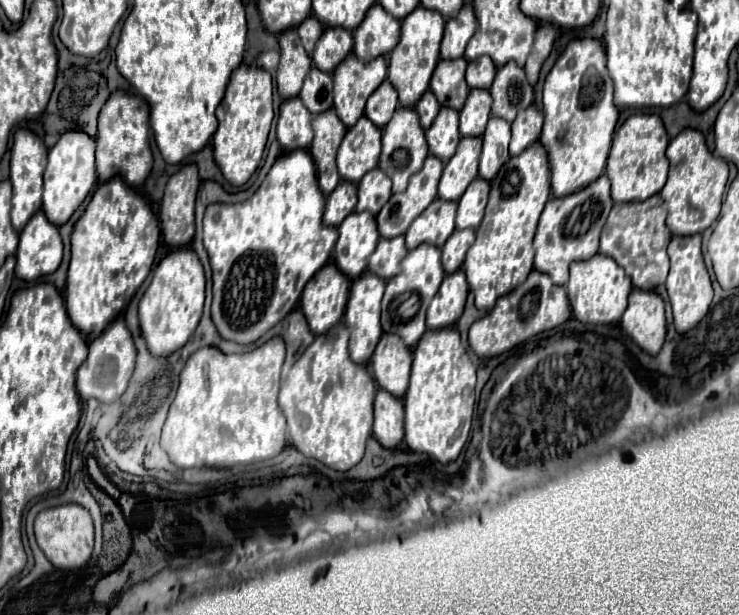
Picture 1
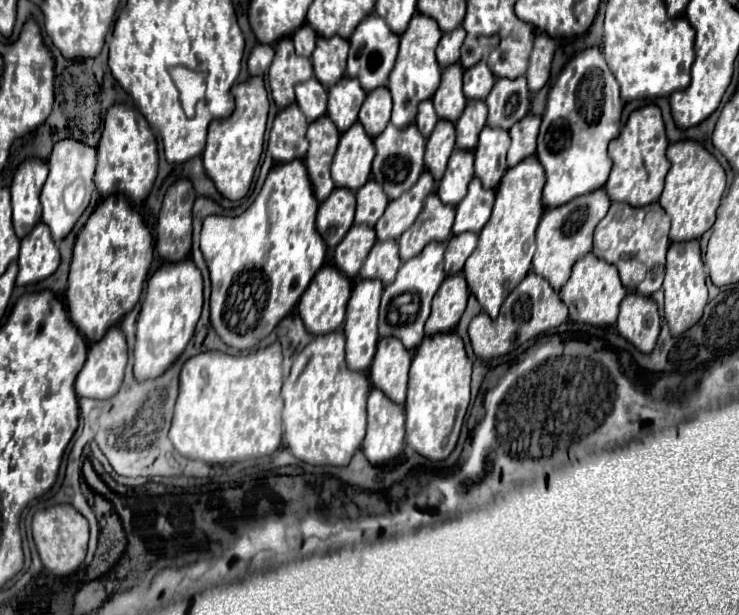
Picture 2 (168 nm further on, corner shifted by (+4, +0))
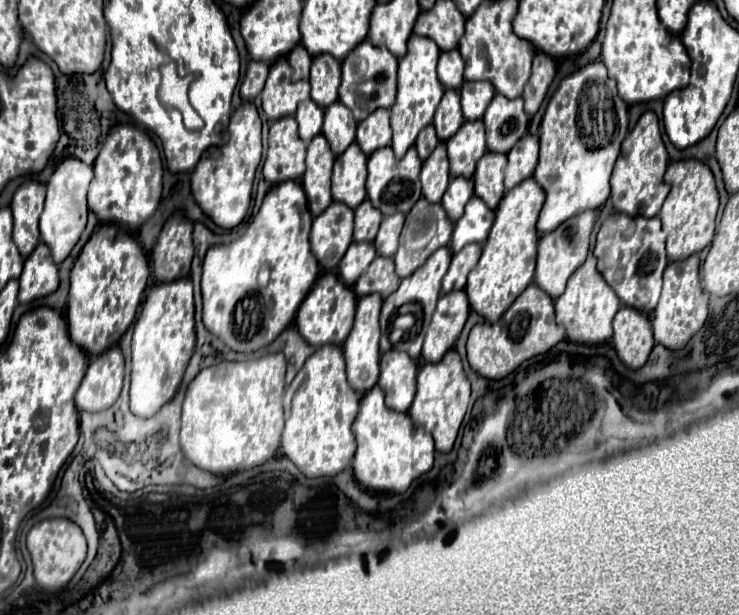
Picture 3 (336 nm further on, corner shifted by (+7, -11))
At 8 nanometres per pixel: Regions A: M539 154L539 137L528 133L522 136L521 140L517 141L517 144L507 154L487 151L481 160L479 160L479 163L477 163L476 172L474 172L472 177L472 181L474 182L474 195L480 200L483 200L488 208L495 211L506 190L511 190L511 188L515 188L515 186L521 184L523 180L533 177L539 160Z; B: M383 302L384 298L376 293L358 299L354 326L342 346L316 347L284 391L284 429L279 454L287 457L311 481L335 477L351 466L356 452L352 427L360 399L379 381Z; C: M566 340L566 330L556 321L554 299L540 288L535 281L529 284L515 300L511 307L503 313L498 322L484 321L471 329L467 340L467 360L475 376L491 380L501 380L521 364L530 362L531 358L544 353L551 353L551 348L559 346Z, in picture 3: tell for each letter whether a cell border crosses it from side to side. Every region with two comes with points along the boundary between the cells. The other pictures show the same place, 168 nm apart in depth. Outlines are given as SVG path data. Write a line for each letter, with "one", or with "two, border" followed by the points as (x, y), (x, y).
A: two, border (506, 154), (507, 163), (503, 172), (503, 186), (506, 189)
B: two, border (342, 346), (346, 381), (361, 395)
C: one

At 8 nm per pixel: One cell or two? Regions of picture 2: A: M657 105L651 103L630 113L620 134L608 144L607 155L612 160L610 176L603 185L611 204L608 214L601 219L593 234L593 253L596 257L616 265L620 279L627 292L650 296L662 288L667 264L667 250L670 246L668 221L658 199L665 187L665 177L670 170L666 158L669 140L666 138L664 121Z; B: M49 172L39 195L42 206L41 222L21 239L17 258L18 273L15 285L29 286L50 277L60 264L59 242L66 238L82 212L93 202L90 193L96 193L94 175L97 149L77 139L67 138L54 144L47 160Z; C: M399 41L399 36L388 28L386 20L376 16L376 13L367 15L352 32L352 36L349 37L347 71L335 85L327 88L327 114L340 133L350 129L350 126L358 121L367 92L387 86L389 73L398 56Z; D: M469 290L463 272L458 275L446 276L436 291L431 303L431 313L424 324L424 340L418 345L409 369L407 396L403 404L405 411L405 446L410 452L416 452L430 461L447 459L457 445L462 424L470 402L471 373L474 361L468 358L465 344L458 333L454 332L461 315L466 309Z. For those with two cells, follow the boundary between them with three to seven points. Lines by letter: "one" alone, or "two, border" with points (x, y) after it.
A: two, border (611, 202), (625, 202), (633, 206), (643, 206), (650, 202), (657, 202)
B: two, border (40, 222), (49, 229), (49, 233), (57, 244)
C: two, border (345, 74), (354, 76), (367, 91)
D: two, border (453, 331), (450, 329), (445, 332), (436, 332), (425, 336)

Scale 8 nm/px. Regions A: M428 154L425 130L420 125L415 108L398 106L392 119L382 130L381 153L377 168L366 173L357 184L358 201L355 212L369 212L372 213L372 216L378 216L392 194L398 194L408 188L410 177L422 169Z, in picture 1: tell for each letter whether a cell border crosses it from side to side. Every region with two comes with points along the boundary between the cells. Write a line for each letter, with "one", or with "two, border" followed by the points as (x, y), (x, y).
A: two, border (376, 168), (379, 168), (391, 181), (391, 191), (393, 193)

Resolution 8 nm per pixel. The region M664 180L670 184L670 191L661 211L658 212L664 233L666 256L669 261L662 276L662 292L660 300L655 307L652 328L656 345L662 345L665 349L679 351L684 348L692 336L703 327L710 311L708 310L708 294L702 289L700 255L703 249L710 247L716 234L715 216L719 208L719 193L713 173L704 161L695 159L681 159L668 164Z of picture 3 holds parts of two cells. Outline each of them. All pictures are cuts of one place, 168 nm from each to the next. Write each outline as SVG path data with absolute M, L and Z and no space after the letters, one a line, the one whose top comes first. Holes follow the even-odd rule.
M681 159L668 164L665 171L664 180L670 184L670 191L661 211L658 212L662 224L662 233L664 233L666 256L671 262L684 261L692 254L699 254L703 249L710 247L716 234L715 216L719 208L719 193L713 173L704 161L695 159Z
M692 254L684 261L670 262L662 276L662 292L655 307L652 328L656 345L665 349L679 351L684 348L692 336L703 327L710 311L708 294L702 289L700 255Z

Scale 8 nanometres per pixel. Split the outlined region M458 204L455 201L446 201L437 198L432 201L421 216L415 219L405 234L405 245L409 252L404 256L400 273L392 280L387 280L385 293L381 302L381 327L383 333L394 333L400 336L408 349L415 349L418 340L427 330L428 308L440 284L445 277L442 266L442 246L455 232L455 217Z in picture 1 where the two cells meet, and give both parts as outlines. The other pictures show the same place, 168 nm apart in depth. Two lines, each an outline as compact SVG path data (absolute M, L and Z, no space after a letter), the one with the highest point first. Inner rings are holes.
M440 198L432 201L405 234L407 249L416 249L423 244L436 245L436 247L445 245L452 232L455 232L457 207L455 201Z
M423 244L416 249L409 250L404 256L400 273L392 280L387 280L385 293L381 302L381 327L383 333L394 333L400 336L408 349L415 349L418 340L424 336L427 330L428 308L440 284L445 277L445 269L442 266L442 248L436 245Z

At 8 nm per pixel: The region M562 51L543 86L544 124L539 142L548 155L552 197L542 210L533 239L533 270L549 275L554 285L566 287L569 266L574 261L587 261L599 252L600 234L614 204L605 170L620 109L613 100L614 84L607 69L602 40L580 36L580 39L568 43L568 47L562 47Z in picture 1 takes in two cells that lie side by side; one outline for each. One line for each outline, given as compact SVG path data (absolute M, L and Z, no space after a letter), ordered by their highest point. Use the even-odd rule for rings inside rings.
M585 38L568 43L545 78L543 86L544 124L539 142L545 147L549 162L551 196L562 198L588 187L605 174L607 157L611 149L620 109L613 100L614 84L607 69L605 46L602 40Z
M607 175L571 193L567 197L549 199L540 216L533 239L535 258L533 270L549 275L554 285L567 286L569 266L574 261L587 261L599 252L600 234L614 202Z

